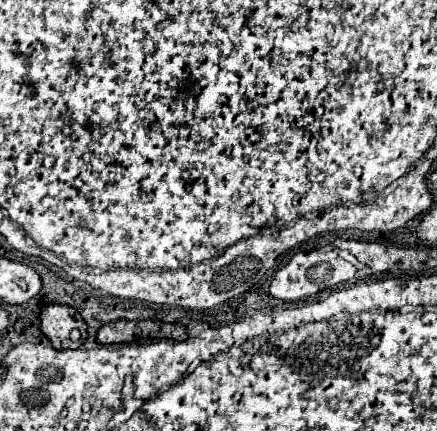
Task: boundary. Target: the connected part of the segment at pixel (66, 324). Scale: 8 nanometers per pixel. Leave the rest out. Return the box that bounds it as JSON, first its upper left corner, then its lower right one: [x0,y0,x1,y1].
[42,304,86,350]

